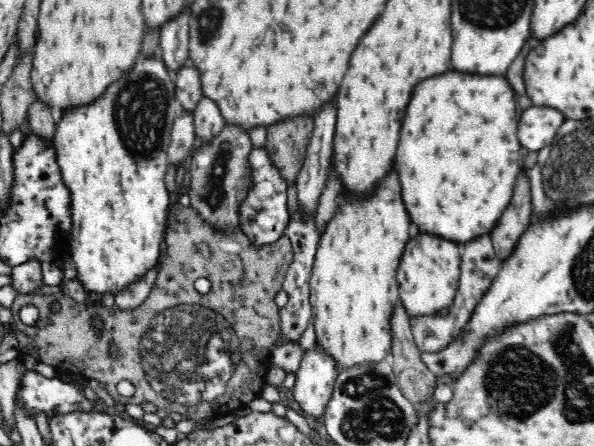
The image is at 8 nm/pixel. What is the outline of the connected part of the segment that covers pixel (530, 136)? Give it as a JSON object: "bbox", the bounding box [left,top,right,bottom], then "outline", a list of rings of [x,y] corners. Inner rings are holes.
{"bbox":[519,105,565,151],"outline":[[[531,105],[519,120],[521,146],[529,151],[549,146],[565,119],[565,115],[555,108]]]}

